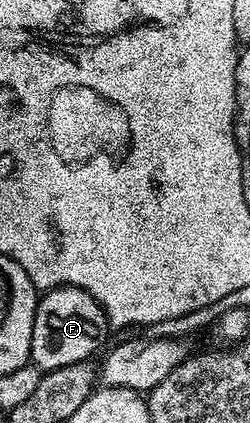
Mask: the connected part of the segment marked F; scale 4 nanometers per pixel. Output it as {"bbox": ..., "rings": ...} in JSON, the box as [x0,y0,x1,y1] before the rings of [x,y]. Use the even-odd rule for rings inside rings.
{"bbox":[30,286,109,373],"rings":[[[60,286],[44,291],[35,306],[30,363],[40,373],[45,373],[88,360],[96,355],[94,352],[99,347],[104,347],[103,335],[106,332],[109,332],[107,316],[85,290]]]}

